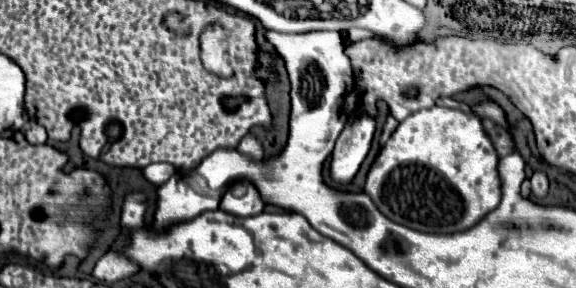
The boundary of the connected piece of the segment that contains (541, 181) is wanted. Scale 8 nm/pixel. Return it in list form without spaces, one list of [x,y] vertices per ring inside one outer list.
[[[535,171],[530,178],[531,194],[535,198],[545,198],[547,190],[549,190],[549,182],[547,182],[547,174],[542,171]]]

